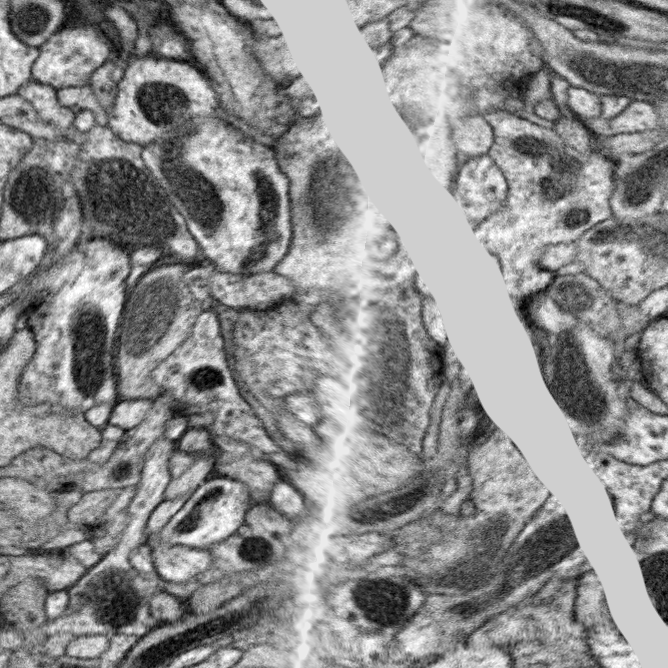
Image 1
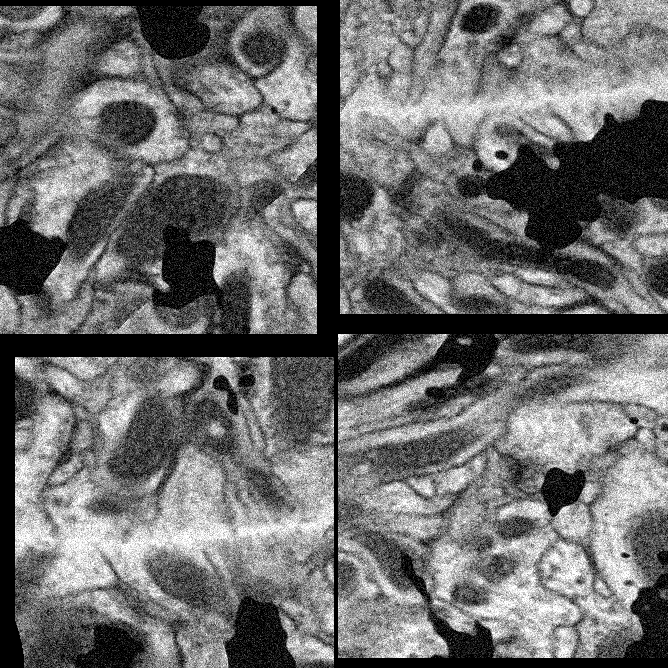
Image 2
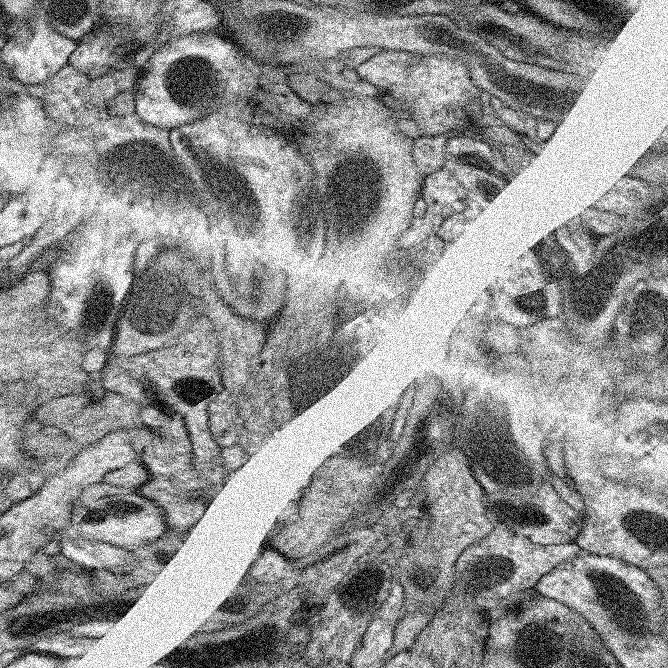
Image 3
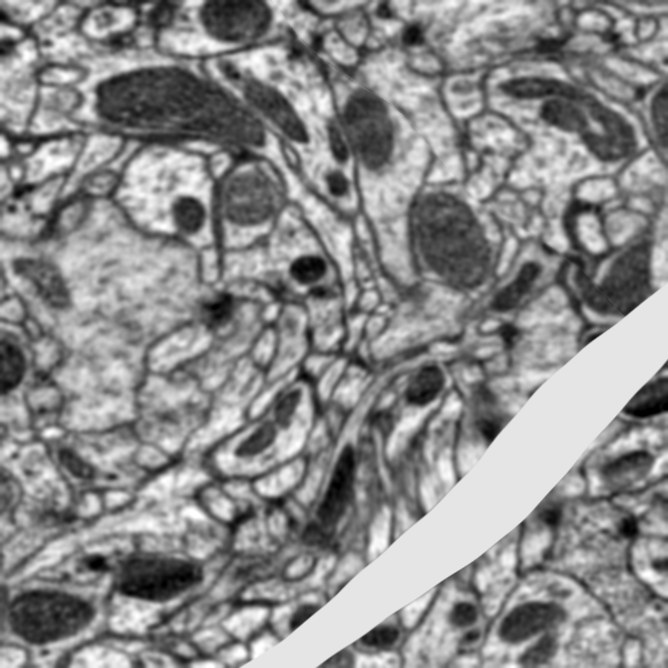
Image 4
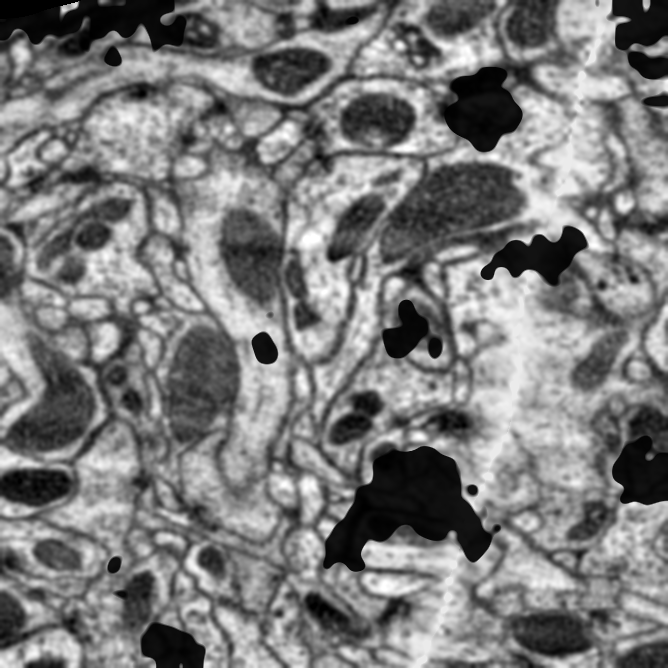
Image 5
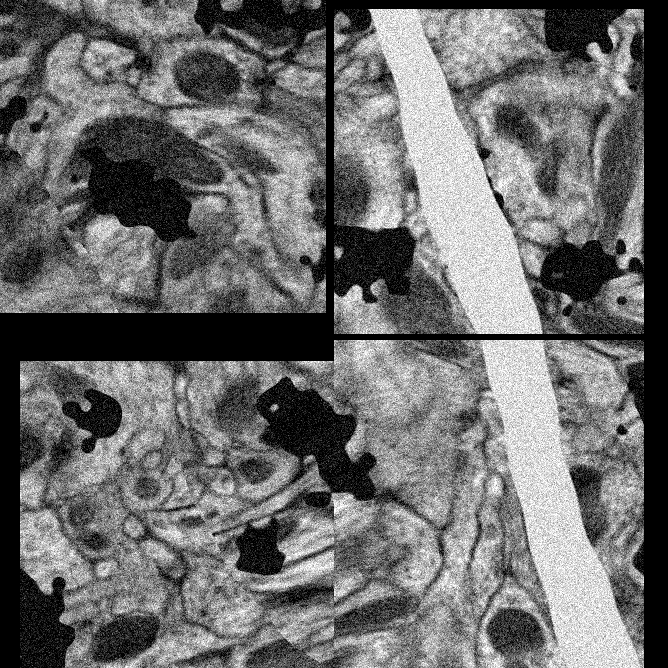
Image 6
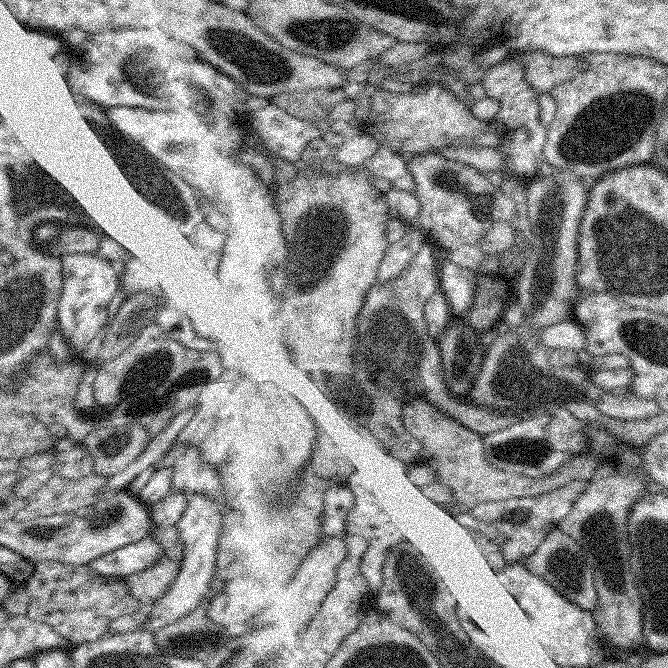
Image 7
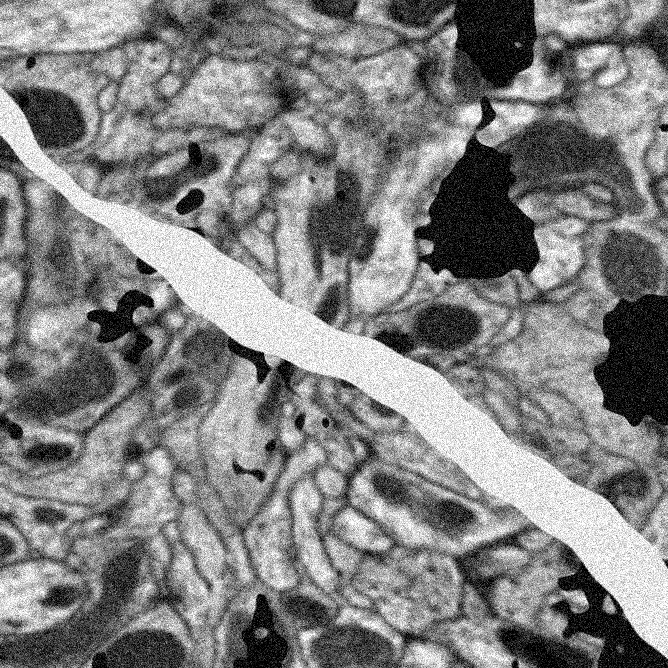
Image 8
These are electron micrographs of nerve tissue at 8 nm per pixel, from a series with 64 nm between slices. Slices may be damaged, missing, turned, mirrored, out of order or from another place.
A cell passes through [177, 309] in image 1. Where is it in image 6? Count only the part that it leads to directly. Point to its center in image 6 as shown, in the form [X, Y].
[190, 248]

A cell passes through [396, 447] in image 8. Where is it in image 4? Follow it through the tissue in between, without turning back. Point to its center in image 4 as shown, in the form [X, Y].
[168, 506]

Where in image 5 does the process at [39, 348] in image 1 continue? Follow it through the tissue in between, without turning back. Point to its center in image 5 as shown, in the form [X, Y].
[482, 293]

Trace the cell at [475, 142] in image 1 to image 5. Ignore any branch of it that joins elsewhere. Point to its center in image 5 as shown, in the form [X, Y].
[166, 216]

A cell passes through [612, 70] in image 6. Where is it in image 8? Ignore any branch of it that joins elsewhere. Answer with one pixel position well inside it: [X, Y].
[48, 104]

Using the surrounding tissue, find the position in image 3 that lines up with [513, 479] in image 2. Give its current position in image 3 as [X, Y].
[472, 119]

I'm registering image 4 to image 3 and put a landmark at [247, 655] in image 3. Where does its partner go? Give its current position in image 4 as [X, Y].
[341, 501]

